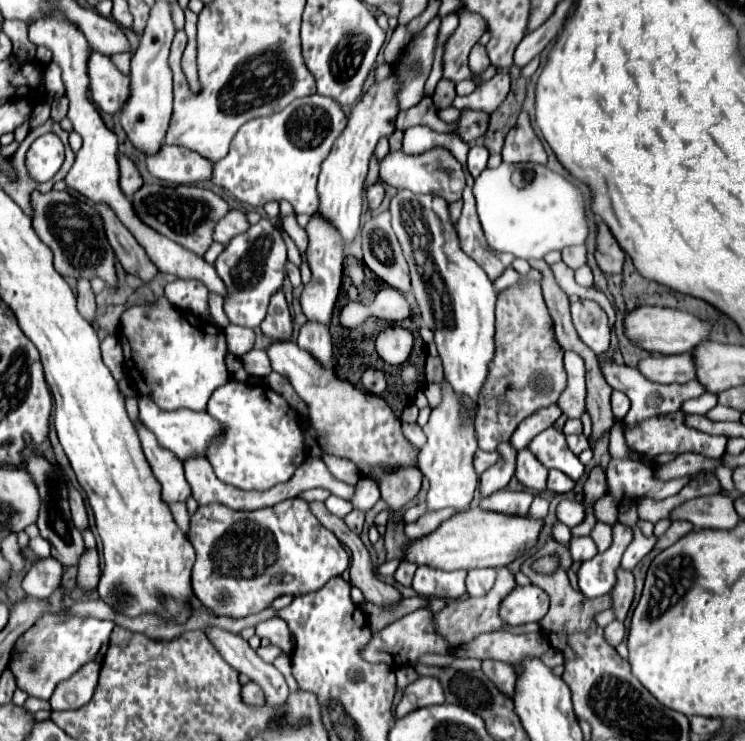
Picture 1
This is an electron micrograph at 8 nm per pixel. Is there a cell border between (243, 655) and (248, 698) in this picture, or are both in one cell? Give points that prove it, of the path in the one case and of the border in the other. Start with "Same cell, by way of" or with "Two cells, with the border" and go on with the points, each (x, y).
Two cells, with the border (240, 675), (245, 674), (249, 678), (249, 681), (256, 683), (257, 687), (261, 688), (261, 691), (263, 692), (265, 698), (265, 705)

